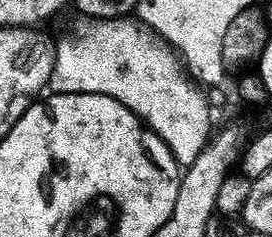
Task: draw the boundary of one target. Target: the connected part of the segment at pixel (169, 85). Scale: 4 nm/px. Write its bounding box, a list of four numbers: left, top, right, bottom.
[48,17,211,165]

